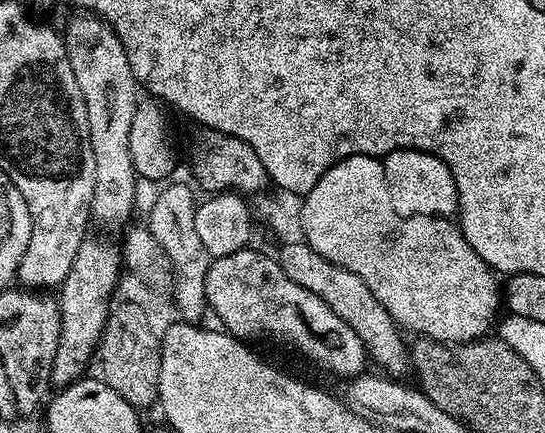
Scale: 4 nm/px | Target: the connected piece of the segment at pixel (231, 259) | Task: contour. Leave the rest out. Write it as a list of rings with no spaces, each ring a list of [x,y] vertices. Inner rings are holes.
[[[247,247],[236,251],[232,255],[213,258],[208,267],[206,276],[206,304],[219,317],[221,328],[239,339],[262,337],[265,333],[279,333],[290,345],[295,345],[306,357],[311,357],[318,365],[339,373],[343,379],[358,376],[367,368],[368,358],[366,348],[360,343],[360,335],[320,299],[320,295],[312,295],[312,291],[304,291],[300,283],[292,283],[282,265],[273,256],[266,253],[257,253],[254,247]]]

